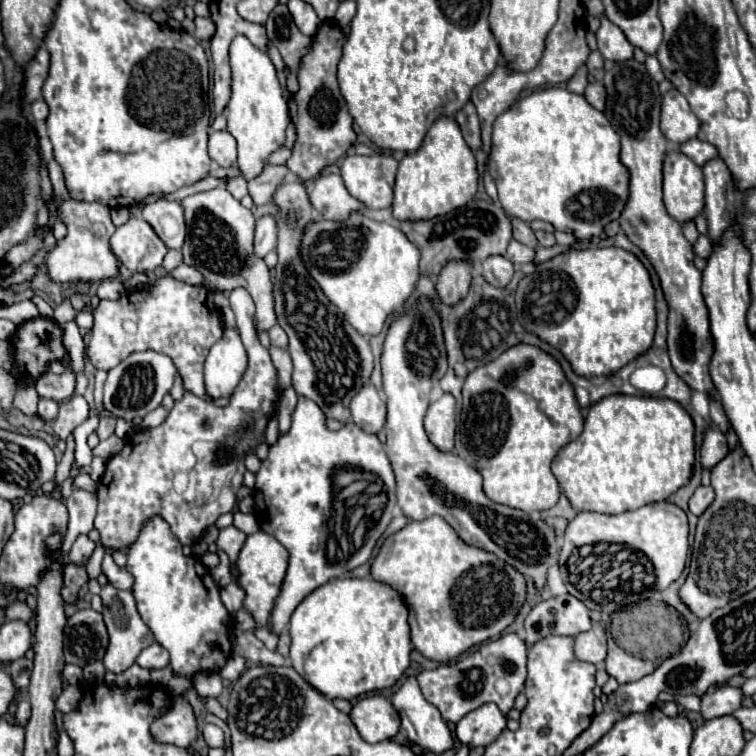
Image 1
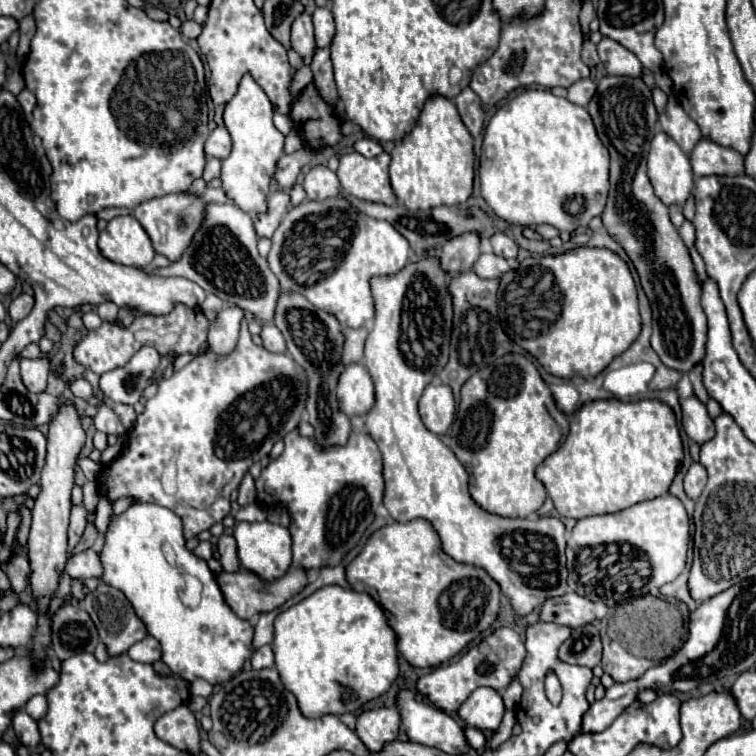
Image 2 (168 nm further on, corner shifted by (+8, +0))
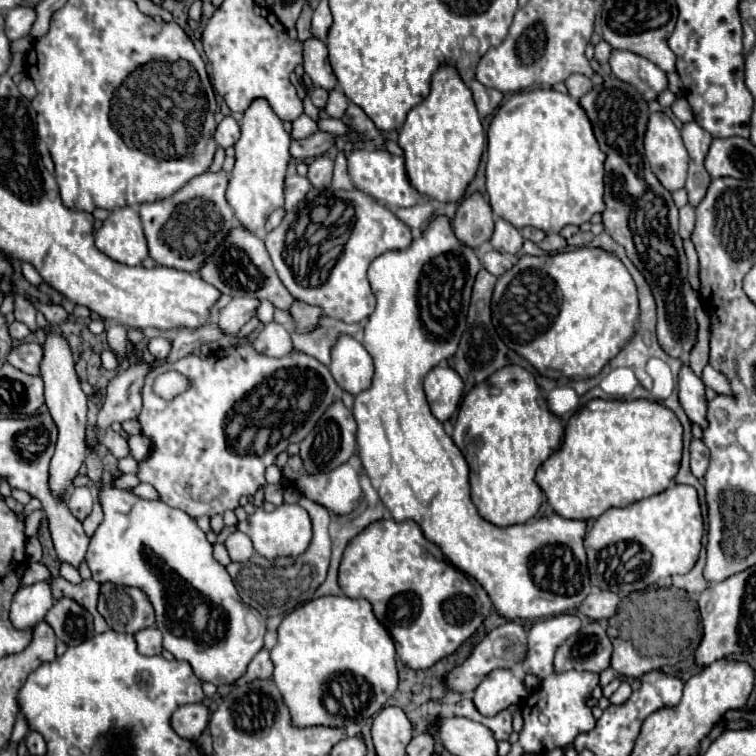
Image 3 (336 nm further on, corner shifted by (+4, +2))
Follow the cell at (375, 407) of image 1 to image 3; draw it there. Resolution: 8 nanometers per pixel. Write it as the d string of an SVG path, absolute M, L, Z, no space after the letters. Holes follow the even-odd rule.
M340 335L332 349L330 373L342 391L356 397L358 393L370 389L374 363L360 341L348 335Z

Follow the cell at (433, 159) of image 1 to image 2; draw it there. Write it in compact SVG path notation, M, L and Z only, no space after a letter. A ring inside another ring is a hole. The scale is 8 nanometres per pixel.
M432 95L412 131L394 145L390 181L398 203L408 209L432 209L438 205L458 205L472 195L474 181L474 139L462 123L456 105L444 95Z

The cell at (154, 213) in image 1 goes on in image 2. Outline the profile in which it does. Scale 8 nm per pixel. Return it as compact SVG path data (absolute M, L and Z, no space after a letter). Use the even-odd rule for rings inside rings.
M188 191L148 199L134 209L134 217L140 221L140 225L148 233L156 253L164 255L172 263L182 257L182 251L186 251L186 247L190 245L190 239L194 237L194 231L198 231L198 227L202 227L202 215L204 215L202 197L196 197Z

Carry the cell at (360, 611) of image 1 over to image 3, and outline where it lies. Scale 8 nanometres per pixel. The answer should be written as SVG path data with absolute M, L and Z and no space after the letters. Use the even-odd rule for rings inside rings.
M324 595L318 599L312 599L304 605L300 605L298 609L294 609L290 615L286 615L278 627L278 643L276 647L270 651L272 653L272 661L274 661L274 683L278 685L286 705L290 707L290 715L294 725L298 727L310 727L310 725L326 725L326 727L338 727L338 725L350 725L350 723L358 723L362 719L370 719L372 715L376 715L384 703L392 697L392 693L398 687L398 669L396 669L396 651L394 651L394 641L390 637L390 633L382 627L382 623L376 619L370 601L366 599L352 599L346 595Z

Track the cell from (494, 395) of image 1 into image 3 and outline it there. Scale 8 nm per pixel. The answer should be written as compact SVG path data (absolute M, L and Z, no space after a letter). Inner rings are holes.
M506 365L466 393L454 425L454 443L470 467L472 501L480 515L508 527L532 519L544 499L536 485L536 469L562 443L564 427L558 415L548 409L534 375L520 365Z

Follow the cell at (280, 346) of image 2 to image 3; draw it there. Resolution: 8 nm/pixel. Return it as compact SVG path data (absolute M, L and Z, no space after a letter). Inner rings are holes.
M266 323L260 337L254 341L254 349L258 349L258 353L266 353L268 357L284 357L292 351L290 333L280 323Z

